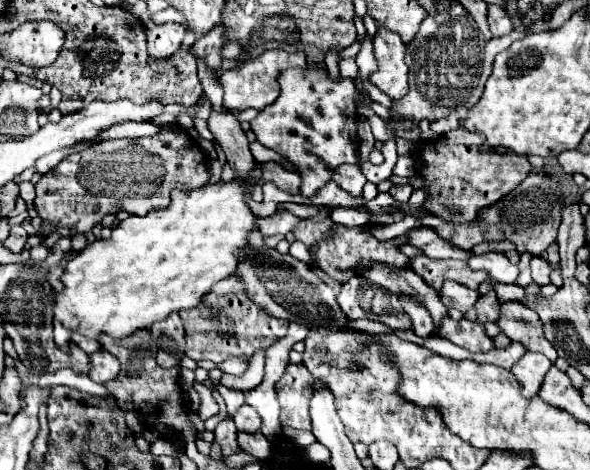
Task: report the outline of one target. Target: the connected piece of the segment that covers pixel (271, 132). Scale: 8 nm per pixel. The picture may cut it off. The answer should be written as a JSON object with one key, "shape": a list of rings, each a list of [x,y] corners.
{"shape":[[[293,67],[281,73],[279,83],[281,83],[281,95],[277,97],[275,103],[267,105],[251,121],[251,131],[255,131],[259,143],[279,153],[297,169],[301,177],[301,193],[309,197],[309,195],[315,195],[327,181],[331,181],[333,169],[339,163],[357,163],[359,141],[357,141],[357,125],[355,125],[357,113],[355,113],[355,103],[353,103],[355,85],[349,79],[341,79],[339,83],[335,83],[323,67],[307,67],[305,71],[301,71],[299,67],[297,69]]]}

